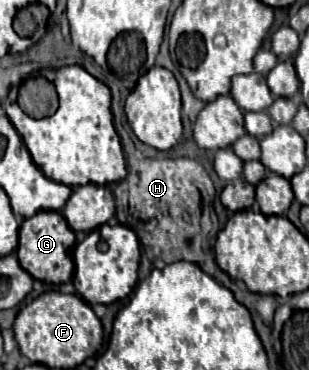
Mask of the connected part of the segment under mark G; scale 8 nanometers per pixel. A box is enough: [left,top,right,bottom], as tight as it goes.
[16,211,76,285]

